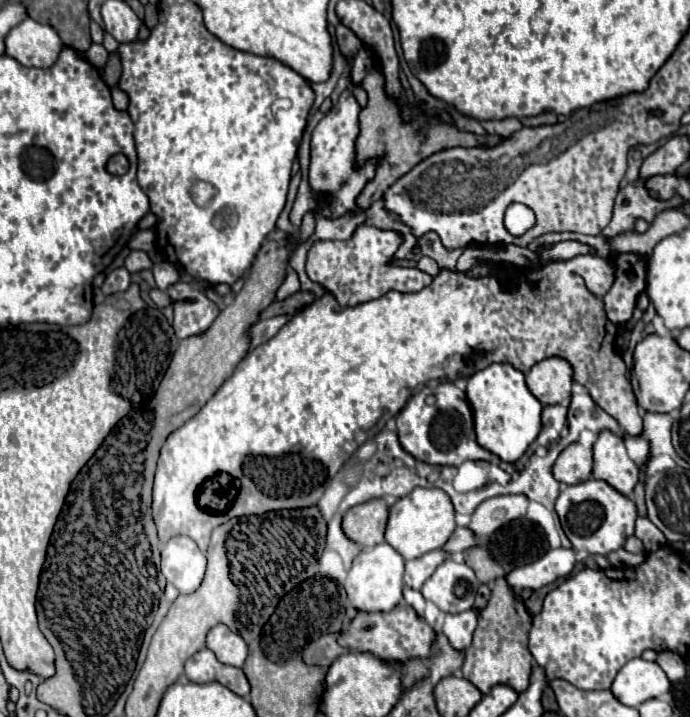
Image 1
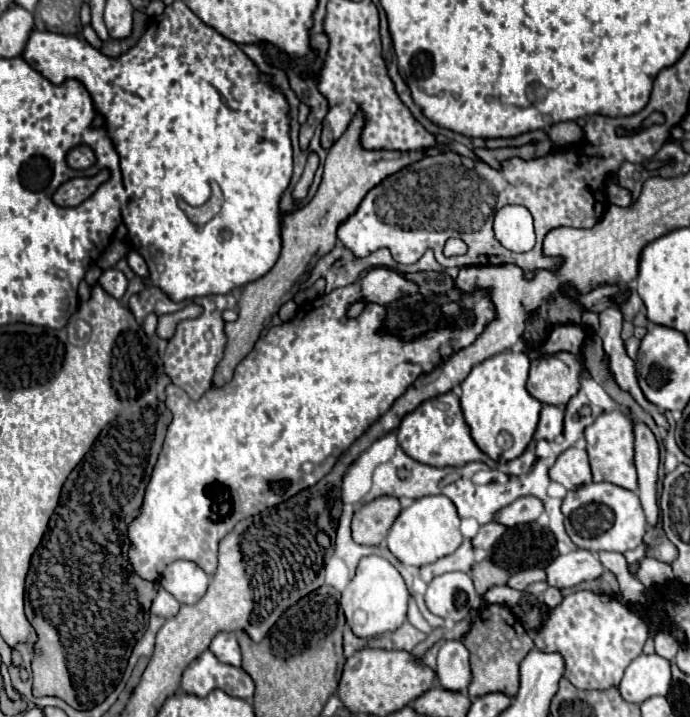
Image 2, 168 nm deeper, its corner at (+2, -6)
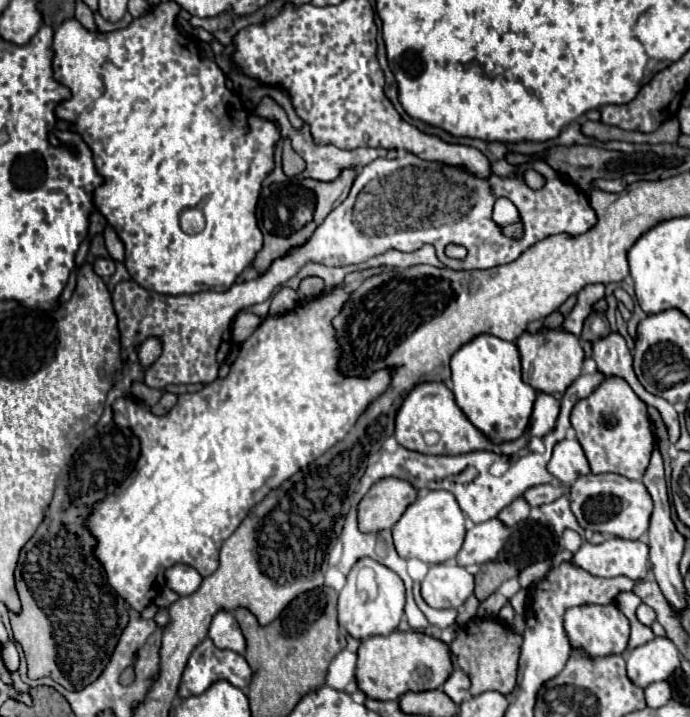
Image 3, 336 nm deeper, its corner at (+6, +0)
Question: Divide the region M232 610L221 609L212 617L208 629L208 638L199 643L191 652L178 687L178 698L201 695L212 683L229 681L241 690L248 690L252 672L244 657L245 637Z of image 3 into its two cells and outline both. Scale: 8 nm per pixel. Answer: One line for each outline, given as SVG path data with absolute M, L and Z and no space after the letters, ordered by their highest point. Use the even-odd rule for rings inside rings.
M221 609L212 617L208 629L208 638L218 649L234 651L244 655L245 653L245 637L241 632L239 623L235 620L232 610Z
M205 638L191 652L187 665L183 671L183 675L178 687L178 698L187 698L201 695L207 690L212 683L220 680L229 681L233 686L241 690L248 690L250 685L252 672L247 664L244 655L235 653L234 651L218 649L210 638Z

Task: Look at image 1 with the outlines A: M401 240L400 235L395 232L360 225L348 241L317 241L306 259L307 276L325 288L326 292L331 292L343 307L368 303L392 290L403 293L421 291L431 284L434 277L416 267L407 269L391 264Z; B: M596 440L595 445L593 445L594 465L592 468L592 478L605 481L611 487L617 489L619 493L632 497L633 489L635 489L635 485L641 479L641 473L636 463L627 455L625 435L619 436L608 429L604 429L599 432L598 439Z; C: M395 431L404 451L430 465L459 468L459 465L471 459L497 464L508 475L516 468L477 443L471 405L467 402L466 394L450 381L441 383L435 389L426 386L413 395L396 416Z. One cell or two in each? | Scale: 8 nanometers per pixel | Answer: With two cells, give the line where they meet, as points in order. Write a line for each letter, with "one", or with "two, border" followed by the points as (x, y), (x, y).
A: one
B: one
C: one

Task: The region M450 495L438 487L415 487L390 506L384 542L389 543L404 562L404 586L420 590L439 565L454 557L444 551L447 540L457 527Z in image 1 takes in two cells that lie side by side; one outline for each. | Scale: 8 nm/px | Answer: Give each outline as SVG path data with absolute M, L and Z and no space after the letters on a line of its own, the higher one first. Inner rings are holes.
M415 487L409 494L401 497L390 506L384 542L389 543L403 560L418 559L442 549L457 527L455 509L450 495L438 487Z
M436 549L430 553L425 553L422 557L404 562L404 586L414 590L420 590L423 584L439 565L446 562L446 559L454 557L444 549Z

